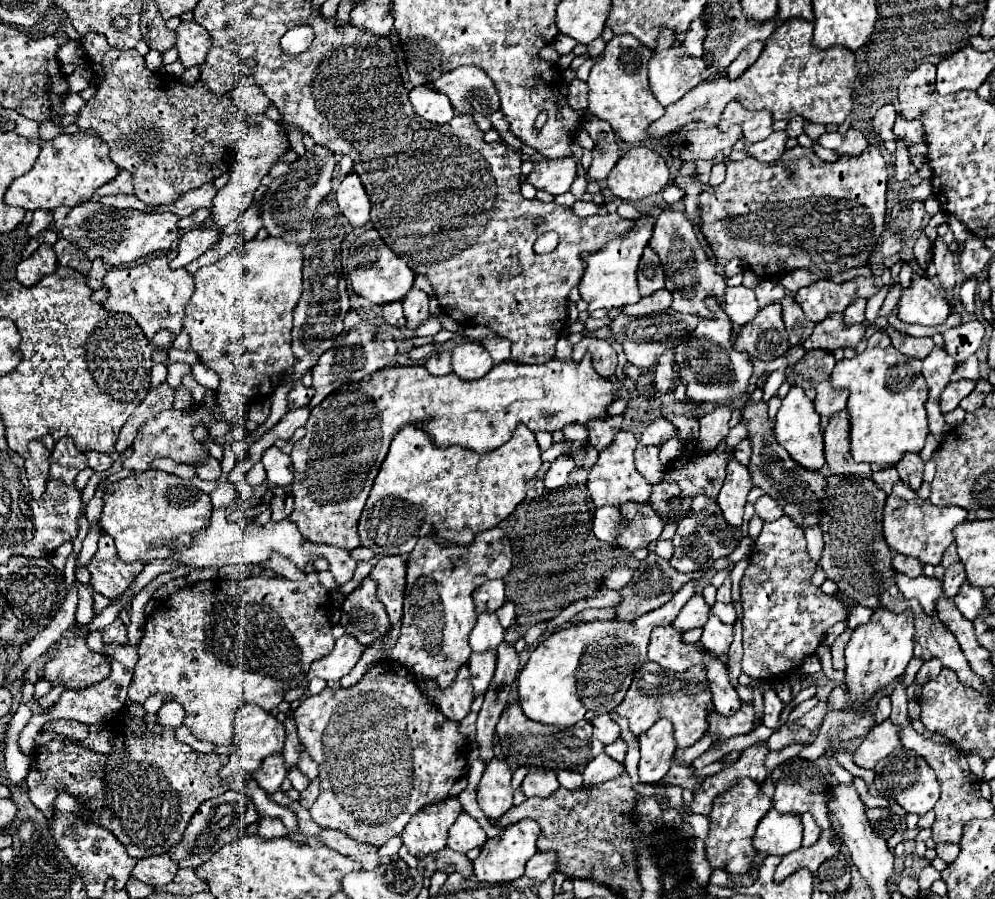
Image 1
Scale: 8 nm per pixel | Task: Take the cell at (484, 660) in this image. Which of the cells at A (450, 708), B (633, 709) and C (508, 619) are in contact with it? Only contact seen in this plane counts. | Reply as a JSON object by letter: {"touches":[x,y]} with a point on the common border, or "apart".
{"A":{"touches":[470,680]},"B":"apart","C":"apart"}

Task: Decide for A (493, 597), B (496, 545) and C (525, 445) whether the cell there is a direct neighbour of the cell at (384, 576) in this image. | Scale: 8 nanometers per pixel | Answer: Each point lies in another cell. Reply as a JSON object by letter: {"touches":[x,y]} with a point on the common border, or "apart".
{"A":"apart","B":{"touches":[404,585]},"C":{"touches":[392,554]}}

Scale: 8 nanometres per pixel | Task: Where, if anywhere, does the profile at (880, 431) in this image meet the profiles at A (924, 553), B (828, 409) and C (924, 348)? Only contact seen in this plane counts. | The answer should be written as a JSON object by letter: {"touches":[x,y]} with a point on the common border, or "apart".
{"A":"apart","B":{"touches":[840,389]},"C":{"touches":[894,345]}}

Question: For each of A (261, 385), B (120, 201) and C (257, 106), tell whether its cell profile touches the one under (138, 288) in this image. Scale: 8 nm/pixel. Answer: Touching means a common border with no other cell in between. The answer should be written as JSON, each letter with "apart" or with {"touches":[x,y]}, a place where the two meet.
{"A":{"touches":[188,300]},"B":"apart","C":"apart"}

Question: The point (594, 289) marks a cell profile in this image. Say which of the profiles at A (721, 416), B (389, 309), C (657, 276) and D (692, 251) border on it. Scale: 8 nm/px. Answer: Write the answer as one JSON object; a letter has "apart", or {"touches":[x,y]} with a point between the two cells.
{"A":"apart","B":"apart","C":{"touches":[637,270]},"D":{"touches":[651,232]}}

